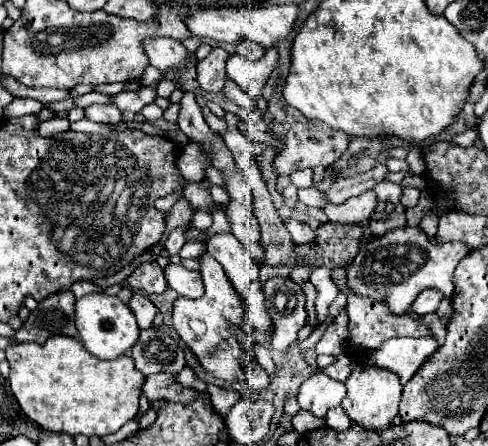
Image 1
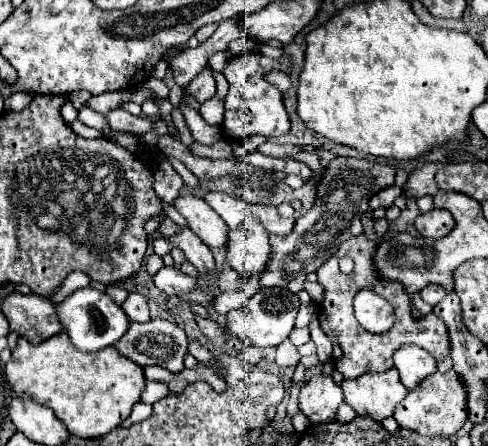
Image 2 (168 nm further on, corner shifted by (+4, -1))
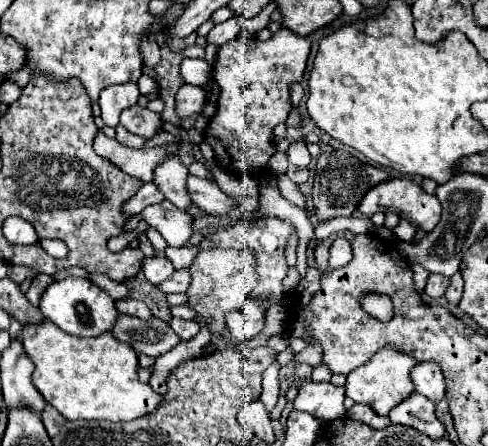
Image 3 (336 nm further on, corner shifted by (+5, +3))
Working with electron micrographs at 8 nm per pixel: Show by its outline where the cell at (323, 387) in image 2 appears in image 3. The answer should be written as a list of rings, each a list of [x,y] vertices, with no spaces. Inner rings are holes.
[[[303,382],[299,386],[299,394],[293,402],[295,410],[309,412],[317,420],[337,420],[345,416],[345,388],[333,386],[331,382]]]

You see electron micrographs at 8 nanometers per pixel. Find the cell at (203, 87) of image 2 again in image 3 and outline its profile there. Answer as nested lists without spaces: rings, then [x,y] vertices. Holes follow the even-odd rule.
[[[183,84],[175,96],[175,112],[179,118],[189,118],[193,114],[199,114],[205,102],[205,92],[199,86]]]

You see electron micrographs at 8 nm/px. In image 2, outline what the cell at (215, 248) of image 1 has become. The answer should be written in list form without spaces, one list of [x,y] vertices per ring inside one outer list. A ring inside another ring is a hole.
[[[192,194],[178,196],[174,200],[174,208],[188,220],[190,230],[204,240],[214,250],[226,248],[228,242],[228,226],[212,212],[212,208],[202,200]]]

